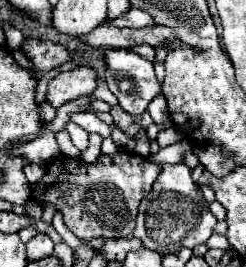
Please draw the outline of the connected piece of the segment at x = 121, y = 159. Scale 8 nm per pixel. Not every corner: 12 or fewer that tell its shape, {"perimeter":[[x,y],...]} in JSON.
{"perimeter":[[59,154],[31,184],[77,238],[127,238],[159,164]]}

